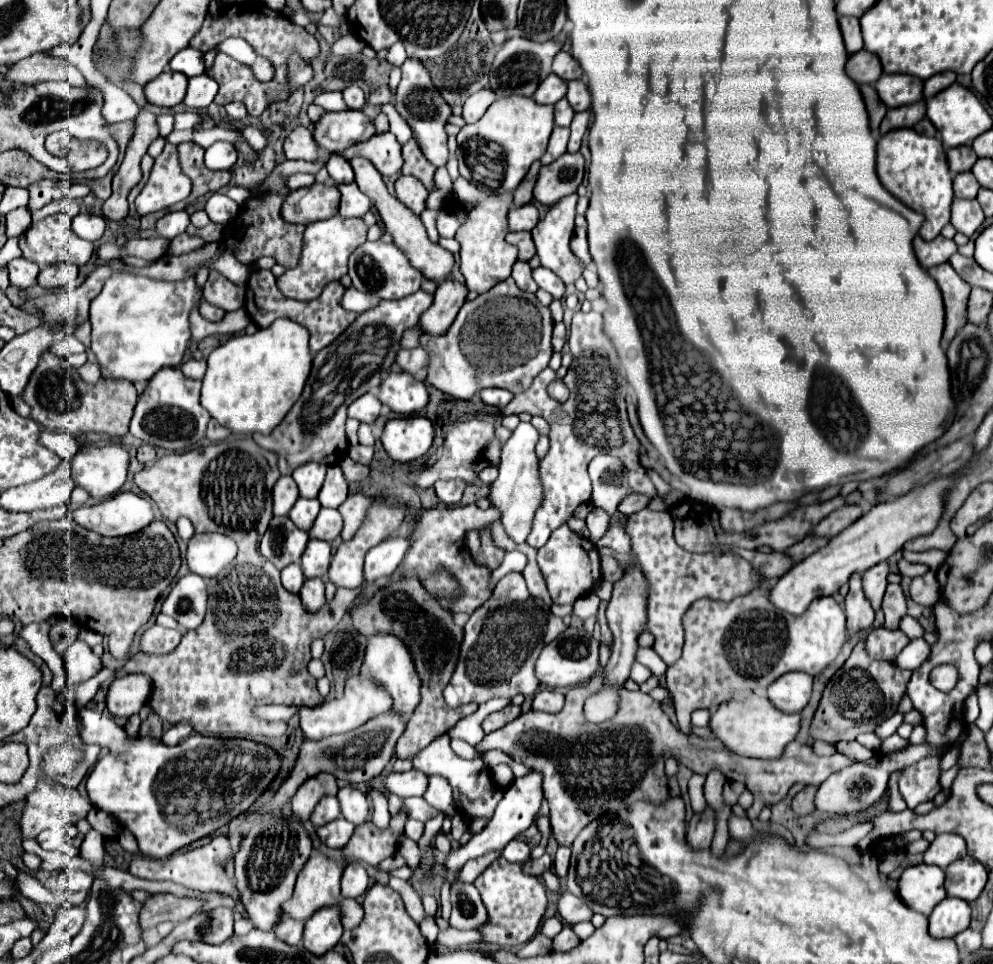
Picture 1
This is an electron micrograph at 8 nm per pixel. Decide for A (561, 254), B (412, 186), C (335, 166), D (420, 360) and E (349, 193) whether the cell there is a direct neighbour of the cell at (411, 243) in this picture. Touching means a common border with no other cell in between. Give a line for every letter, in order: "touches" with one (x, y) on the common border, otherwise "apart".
A: apart
B: touches (406, 206)
C: touches (352, 170)
D: apart
E: touches (364, 194)

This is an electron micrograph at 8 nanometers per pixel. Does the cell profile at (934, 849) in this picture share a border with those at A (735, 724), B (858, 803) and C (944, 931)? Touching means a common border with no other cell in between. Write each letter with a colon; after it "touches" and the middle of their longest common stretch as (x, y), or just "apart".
A: apart
B: apart
C: apart

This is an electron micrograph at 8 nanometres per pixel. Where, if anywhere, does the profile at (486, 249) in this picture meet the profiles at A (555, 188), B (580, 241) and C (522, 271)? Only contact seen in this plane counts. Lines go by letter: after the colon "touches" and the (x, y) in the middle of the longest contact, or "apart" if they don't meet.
A: apart
B: apart
C: touches (511, 268)

